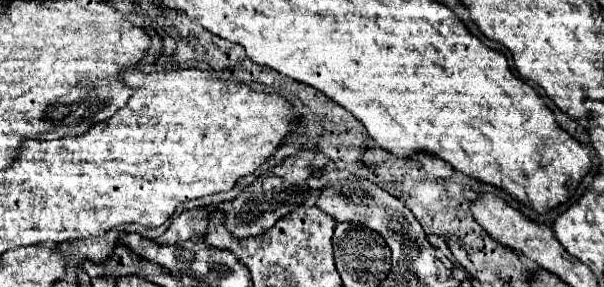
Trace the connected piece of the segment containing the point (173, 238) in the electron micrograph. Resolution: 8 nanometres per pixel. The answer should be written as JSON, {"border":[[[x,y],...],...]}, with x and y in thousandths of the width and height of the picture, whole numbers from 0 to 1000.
{"border":[[[315,728],[315,735],[301,735],[275,798],[275,812],[258,833],[258,847],[288,854],[308,833],[334,833],[334,819],[338,819],[338,735]]]}

